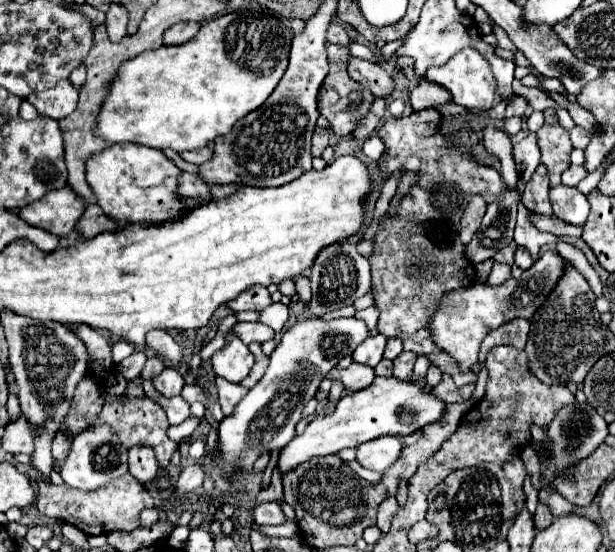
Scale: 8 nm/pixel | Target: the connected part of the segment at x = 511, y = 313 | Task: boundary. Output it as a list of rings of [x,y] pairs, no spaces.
[[[546,251],[530,269],[522,273],[520,279],[508,279],[500,287],[470,285],[460,291],[448,291],[440,299],[440,305],[436,307],[436,313],[428,323],[432,341],[444,353],[456,359],[460,371],[468,371],[478,361],[478,349],[486,333],[500,327],[508,319],[516,319],[516,317],[530,319],[534,311],[542,305],[546,295],[554,289],[556,281],[562,275],[560,273],[562,269],[564,269],[564,259],[554,251]]]

